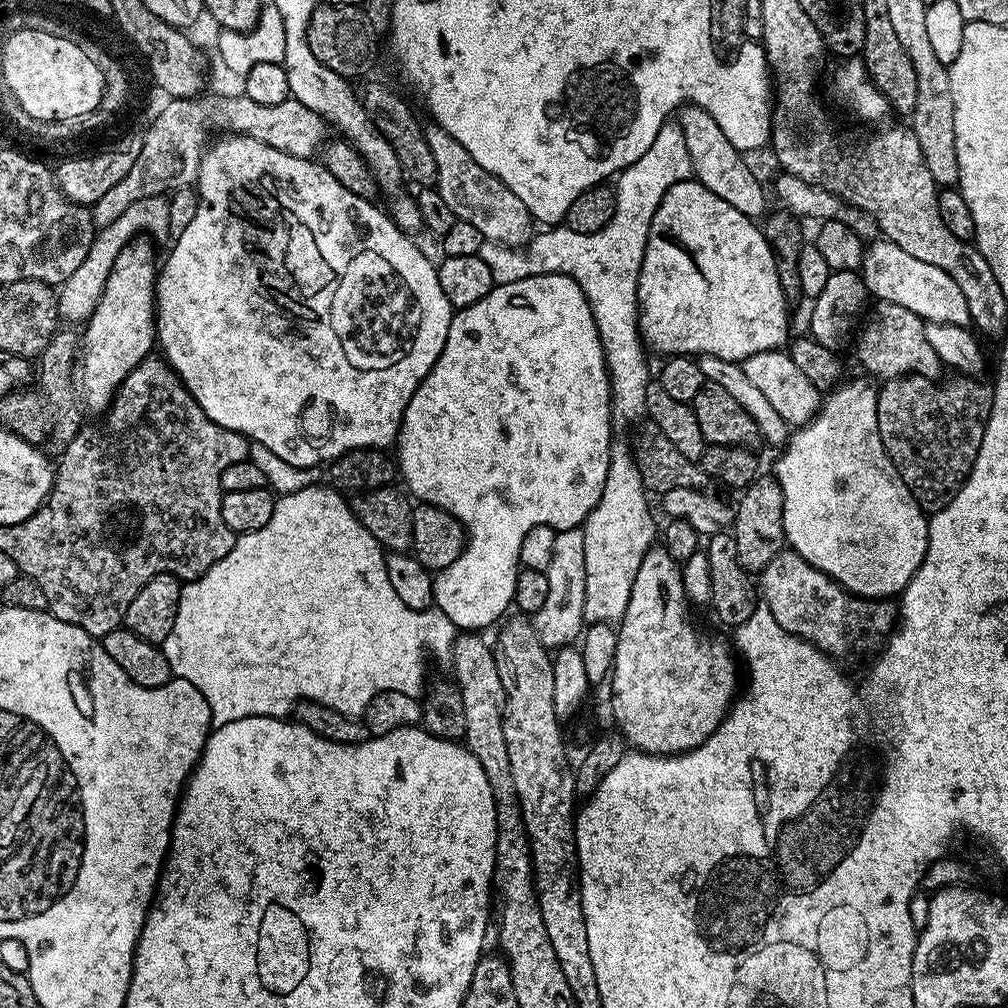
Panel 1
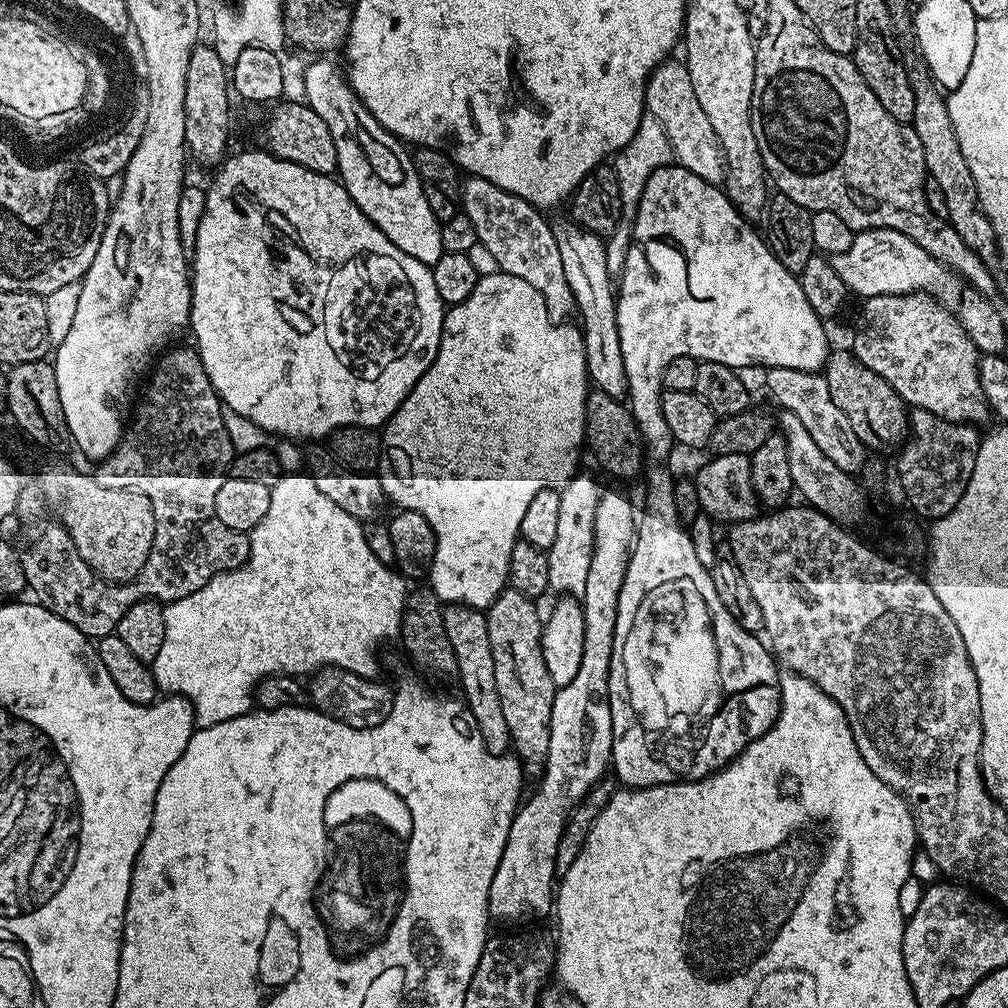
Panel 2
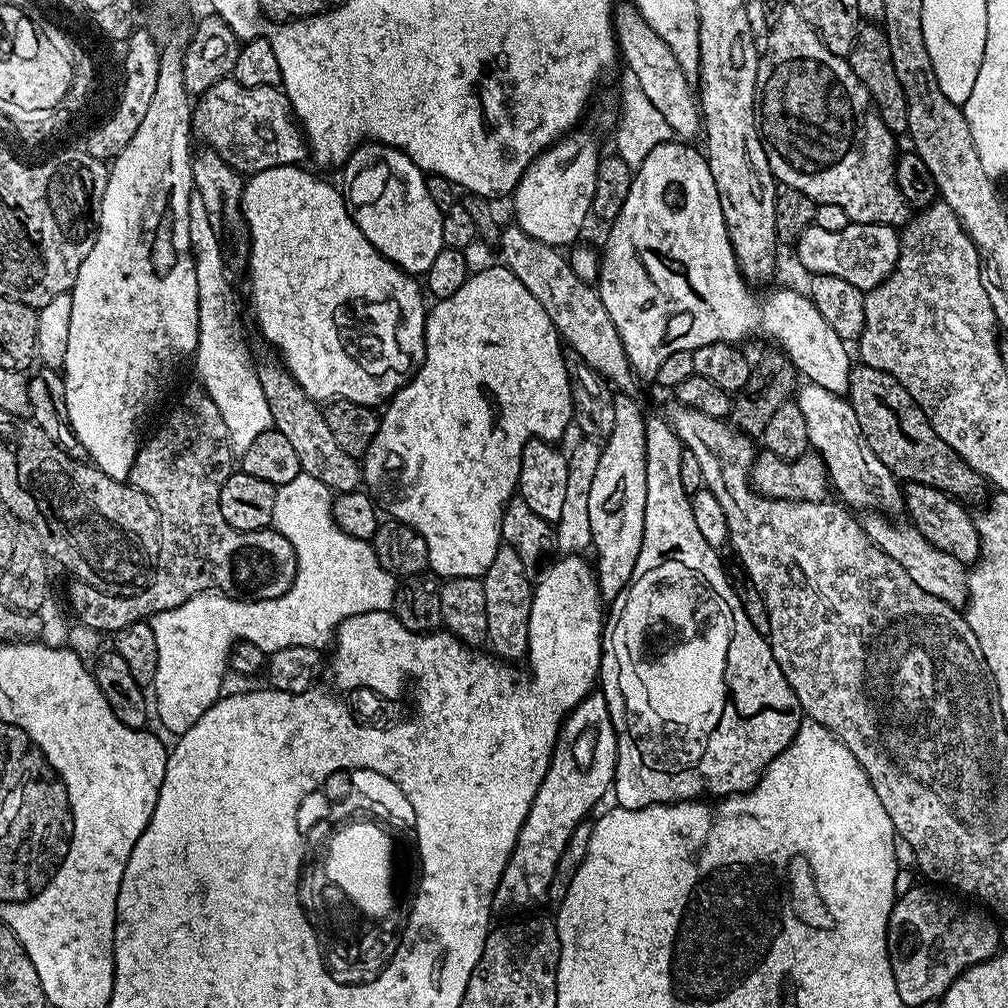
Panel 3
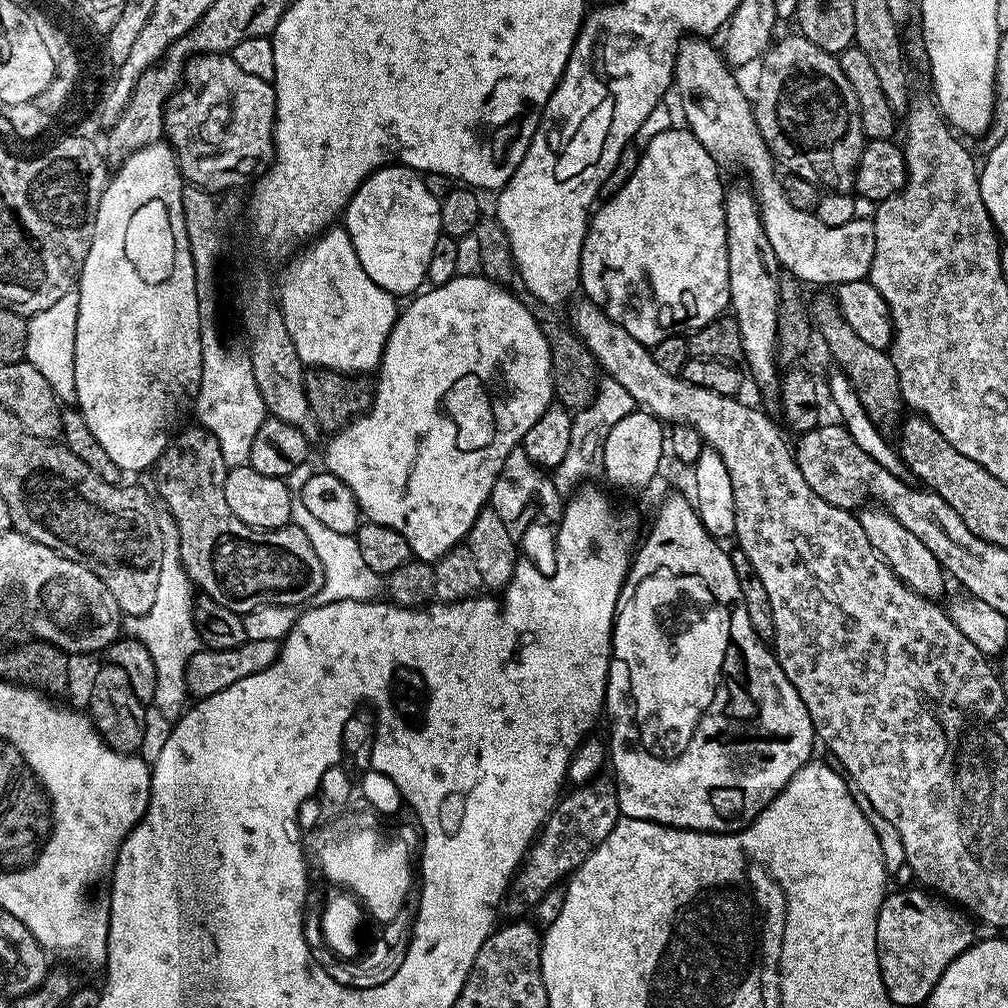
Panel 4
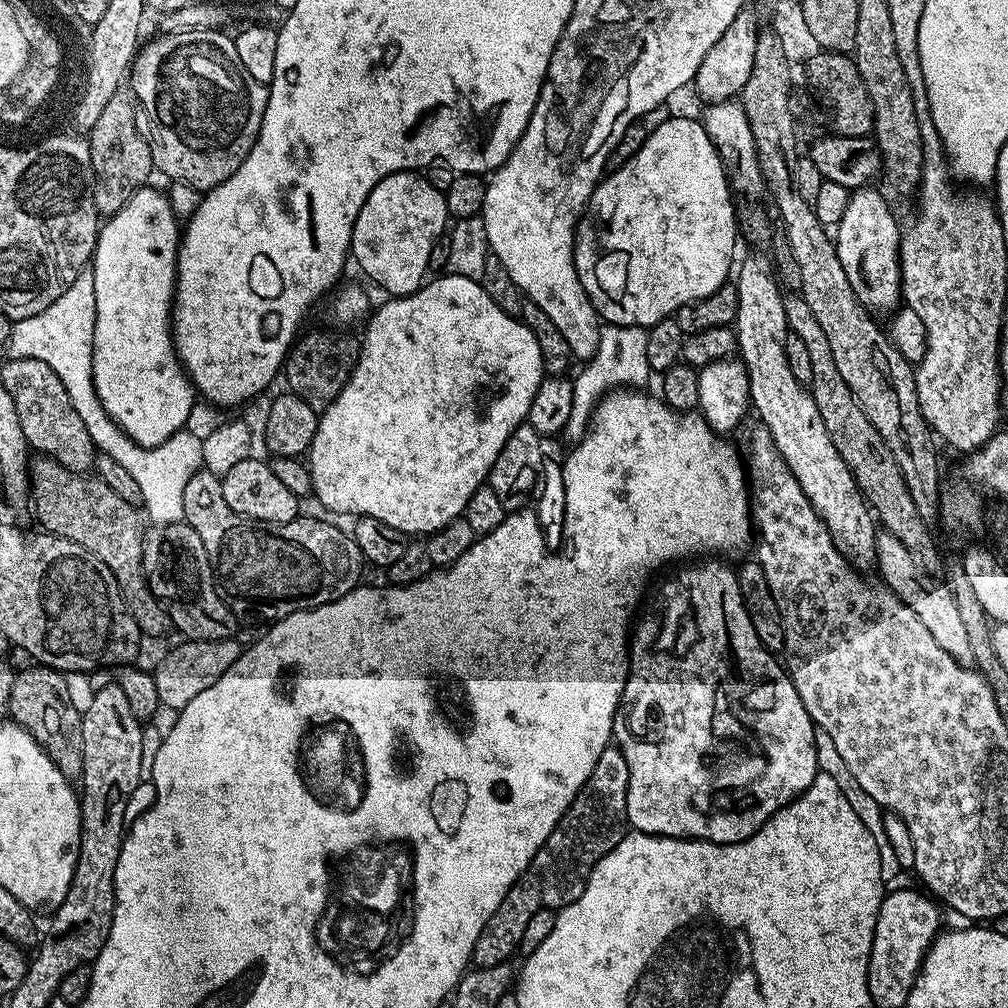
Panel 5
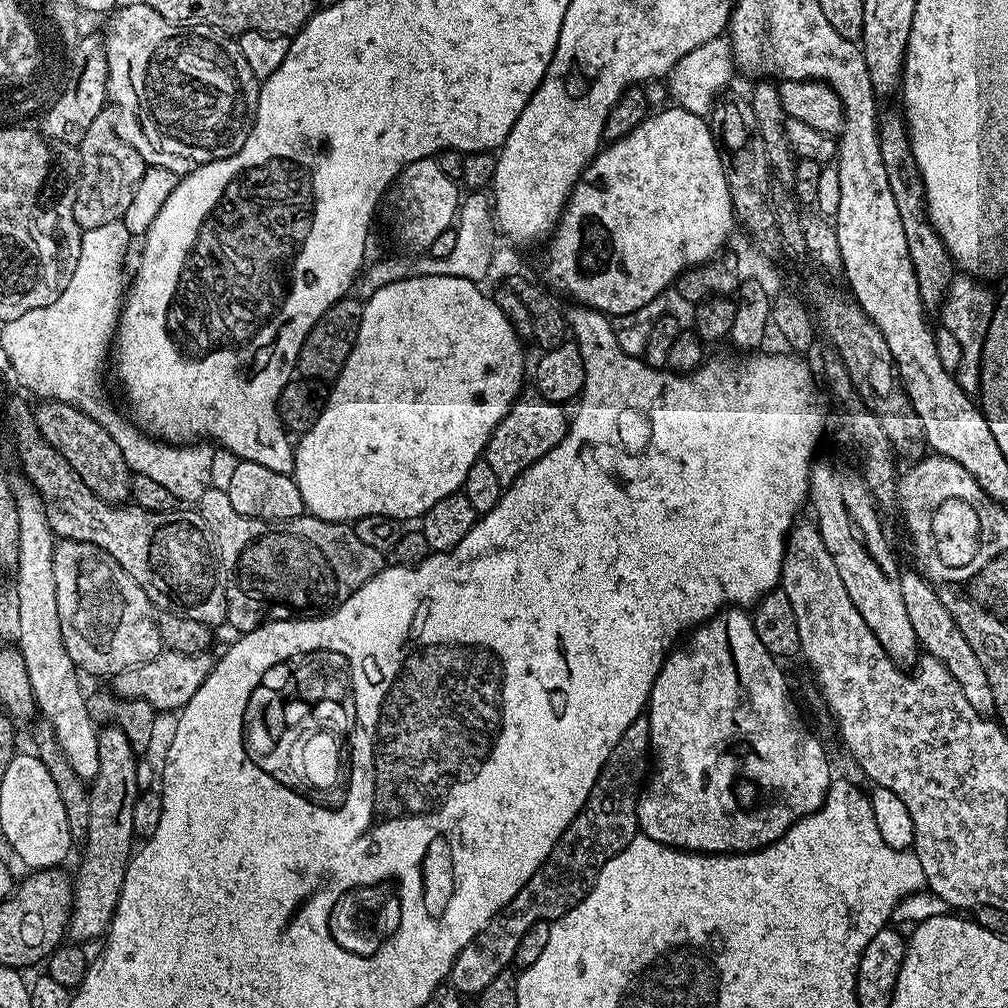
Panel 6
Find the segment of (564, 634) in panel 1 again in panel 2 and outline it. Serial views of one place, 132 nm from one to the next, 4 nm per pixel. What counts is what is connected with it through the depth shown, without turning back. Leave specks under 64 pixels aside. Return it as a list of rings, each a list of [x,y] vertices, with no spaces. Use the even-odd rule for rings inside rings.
[[[577,474],[559,489],[560,509],[558,510],[558,535],[554,546],[546,551],[550,562],[549,589],[568,598],[578,598],[586,590],[586,577],[590,571],[590,558],[594,546],[594,522],[602,487],[592,476]]]

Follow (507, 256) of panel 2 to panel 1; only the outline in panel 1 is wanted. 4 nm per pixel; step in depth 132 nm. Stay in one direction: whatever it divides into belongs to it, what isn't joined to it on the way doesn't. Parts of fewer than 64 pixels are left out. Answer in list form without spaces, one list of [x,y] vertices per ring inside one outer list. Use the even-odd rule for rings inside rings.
[[[434,122],[423,125],[426,142],[430,142],[430,151],[434,153],[434,162],[438,162],[438,174],[434,185],[454,210],[457,220],[470,222],[475,226],[485,241],[494,244],[504,244],[507,248],[519,248],[528,243],[534,235],[534,221],[532,215],[526,210],[522,198],[514,194],[502,183],[497,176],[482,170],[474,158],[442,126]]]

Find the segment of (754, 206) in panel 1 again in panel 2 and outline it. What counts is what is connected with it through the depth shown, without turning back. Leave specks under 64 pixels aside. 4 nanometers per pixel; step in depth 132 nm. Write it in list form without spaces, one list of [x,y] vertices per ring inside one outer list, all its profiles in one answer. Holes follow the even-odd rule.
[[[669,58],[656,67],[648,78],[644,103],[647,115],[662,122],[662,130],[666,130],[666,138],[670,138],[675,163],[690,170],[690,174],[698,174],[698,178],[706,182],[723,185],[726,180],[724,151],[718,134],[714,134],[714,126],[710,126],[710,118],[706,118],[706,110],[702,110],[698,97],[694,95],[687,63],[680,61],[679,64],[676,58]]]

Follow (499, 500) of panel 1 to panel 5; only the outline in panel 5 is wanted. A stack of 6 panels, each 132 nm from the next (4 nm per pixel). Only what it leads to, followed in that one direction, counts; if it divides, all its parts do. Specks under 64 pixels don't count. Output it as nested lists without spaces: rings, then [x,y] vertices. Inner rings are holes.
[[[440,274],[432,279],[421,284],[419,290],[408,296],[385,299],[385,304],[377,312],[375,309],[371,313],[367,321],[368,329],[362,335],[356,369],[338,398],[334,398],[332,405],[319,413],[312,447],[306,453],[308,470],[312,473],[314,500],[326,511],[337,512],[340,516],[352,516],[351,518],[373,516],[386,522],[386,526],[394,526],[394,530],[412,538],[427,537],[438,529],[445,528],[451,520],[463,517],[466,502],[470,502],[470,494],[486,484],[498,449],[506,446],[506,438],[514,434],[518,425],[527,421],[530,402],[534,402],[534,394],[538,394],[538,386],[546,375],[542,350],[538,350],[538,338],[534,338],[534,334],[530,334],[527,326],[517,317],[502,310],[502,306],[498,306],[498,302],[494,302],[494,298],[486,294],[479,280],[449,274]]]

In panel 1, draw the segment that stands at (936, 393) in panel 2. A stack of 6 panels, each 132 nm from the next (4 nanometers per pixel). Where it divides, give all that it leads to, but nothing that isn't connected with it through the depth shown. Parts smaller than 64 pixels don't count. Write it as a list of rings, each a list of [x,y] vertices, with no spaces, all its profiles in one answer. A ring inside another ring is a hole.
[[[880,302],[875,305],[876,317],[865,319],[859,329],[856,340],[856,356],[860,364],[869,372],[867,375],[880,376],[881,381],[893,380],[896,376],[927,376],[936,378],[942,372],[942,365],[934,346],[926,342],[925,321],[918,314],[906,310],[906,306],[898,306],[894,302]]]

